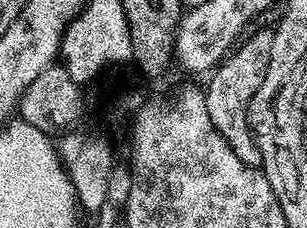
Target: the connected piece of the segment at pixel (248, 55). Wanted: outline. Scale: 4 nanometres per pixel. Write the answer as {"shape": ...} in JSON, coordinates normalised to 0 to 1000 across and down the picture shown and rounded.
{"shape":[[[879,123],[844,127],[821,162],[795,158],[772,211],[713,272],[684,325],[687,360],[668,373],[674,482],[694,557],[733,610],[733,627],[801,724],[840,728],[844,654],[818,596],[818,553],[805,491],[824,417],[837,417],[837,382],[850,382],[850,346],[863,346],[863,311],[876,294],[876,224],[889,224],[889,140]]]}

